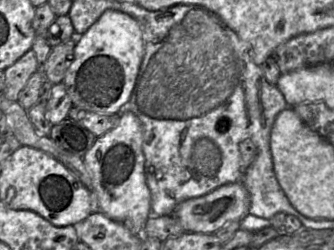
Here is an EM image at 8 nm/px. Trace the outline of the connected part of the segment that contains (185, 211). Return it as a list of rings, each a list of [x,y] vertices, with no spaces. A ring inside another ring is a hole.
[[[238,181],[220,186],[206,195],[185,200],[172,215],[181,222],[186,232],[214,234],[231,221],[241,221],[248,214],[249,205],[249,194],[243,183]]]

